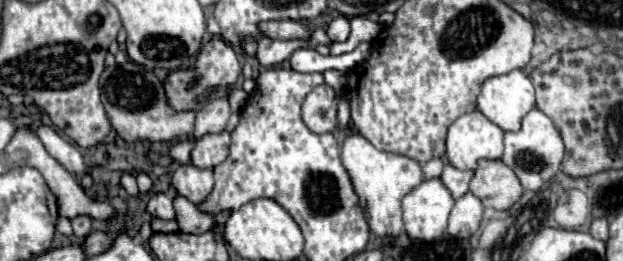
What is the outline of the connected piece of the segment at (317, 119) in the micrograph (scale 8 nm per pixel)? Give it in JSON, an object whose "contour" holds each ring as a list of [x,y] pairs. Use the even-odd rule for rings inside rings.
{"contour":[[[316,86],[302,104],[302,120],[314,134],[326,134],[336,128],[336,94],[330,86]]]}

